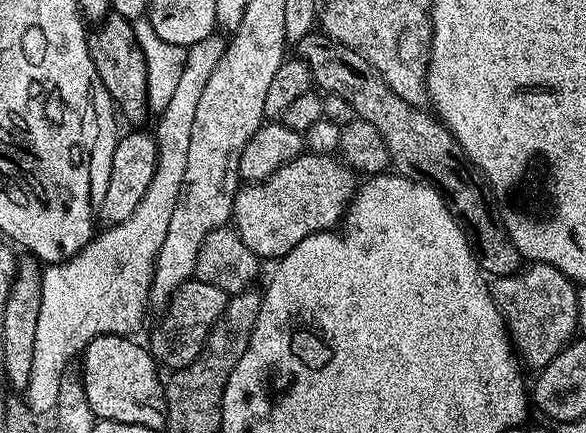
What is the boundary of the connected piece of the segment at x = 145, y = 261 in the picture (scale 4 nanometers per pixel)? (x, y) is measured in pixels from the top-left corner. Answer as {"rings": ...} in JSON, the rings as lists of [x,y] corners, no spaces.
{"rings":[[[141,17],[133,22],[132,28],[136,34],[136,44],[142,49],[142,53],[146,57],[146,93],[148,94],[148,110],[156,113],[160,111],[160,120],[156,123],[154,134],[156,136],[156,148],[158,149],[158,161],[154,169],[154,178],[150,181],[150,189],[146,191],[146,197],[142,197],[142,201],[138,201],[138,209],[134,209],[134,213],[130,213],[130,217],[126,217],[126,221],[109,226],[108,231],[101,230],[99,233],[93,234],[92,239],[83,249],[78,252],[74,258],[65,259],[62,263],[49,263],[41,270],[40,280],[42,281],[42,305],[38,305],[38,326],[34,336],[34,345],[36,346],[36,364],[34,369],[30,369],[30,381],[28,382],[28,390],[26,392],[26,402],[28,407],[38,417],[44,417],[44,414],[55,412],[56,402],[58,401],[58,385],[62,381],[62,377],[69,370],[68,359],[83,352],[84,344],[93,339],[95,335],[126,335],[129,337],[135,336],[136,330],[140,327],[140,322],[144,319],[144,307],[148,303],[148,294],[150,293],[150,285],[152,284],[152,274],[154,273],[154,265],[158,257],[158,249],[162,249],[162,241],[166,238],[166,229],[170,229],[170,216],[174,213],[174,205],[178,205],[178,193],[182,189],[182,177],[186,177],[186,157],[190,154],[190,132],[194,130],[194,116],[198,109],[198,101],[202,97],[206,85],[210,82],[210,73],[214,73],[214,69],[218,69],[218,61],[222,61],[222,53],[224,52],[226,43],[225,40],[220,40],[219,37],[211,39],[203,39],[198,41],[193,47],[179,47],[178,45],[170,45],[170,41],[162,41],[158,37],[158,33],[154,33],[154,25],[150,25],[147,18]]]}

